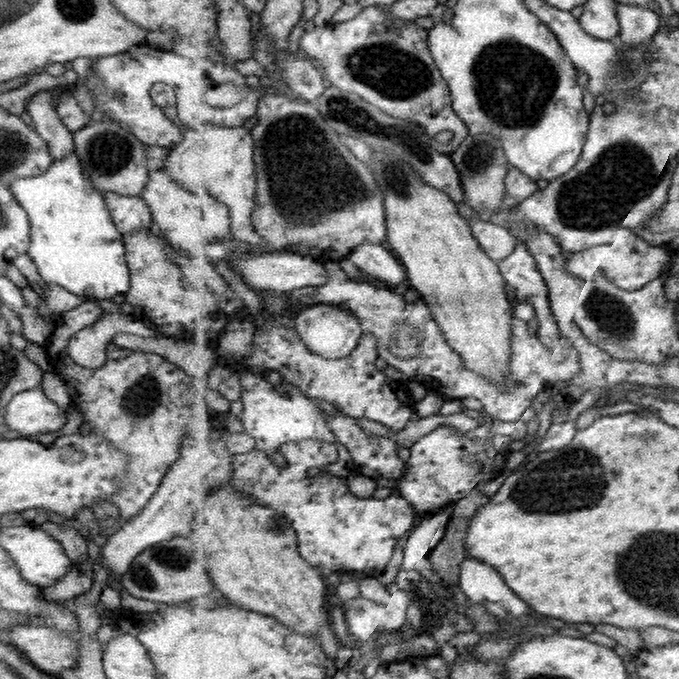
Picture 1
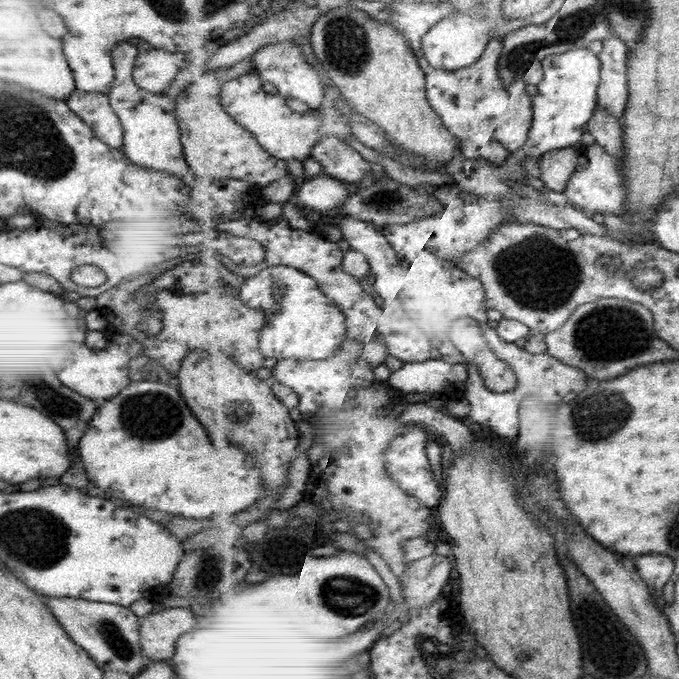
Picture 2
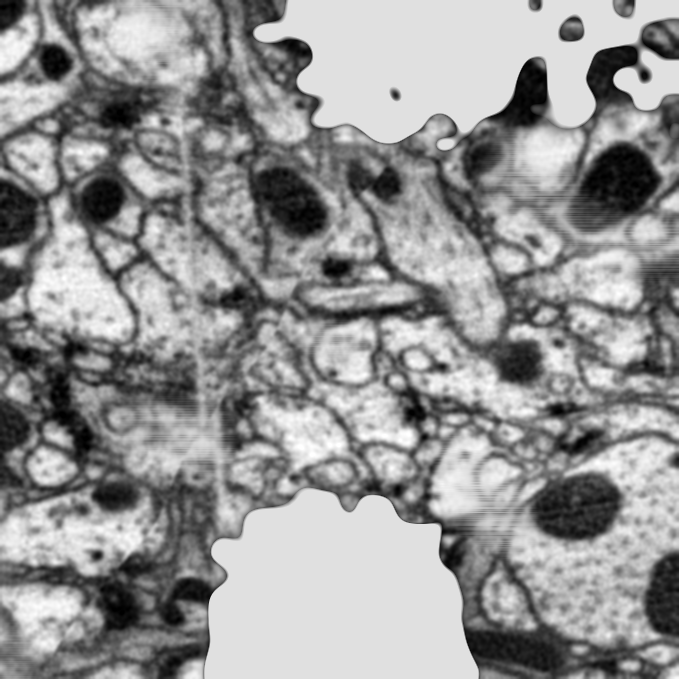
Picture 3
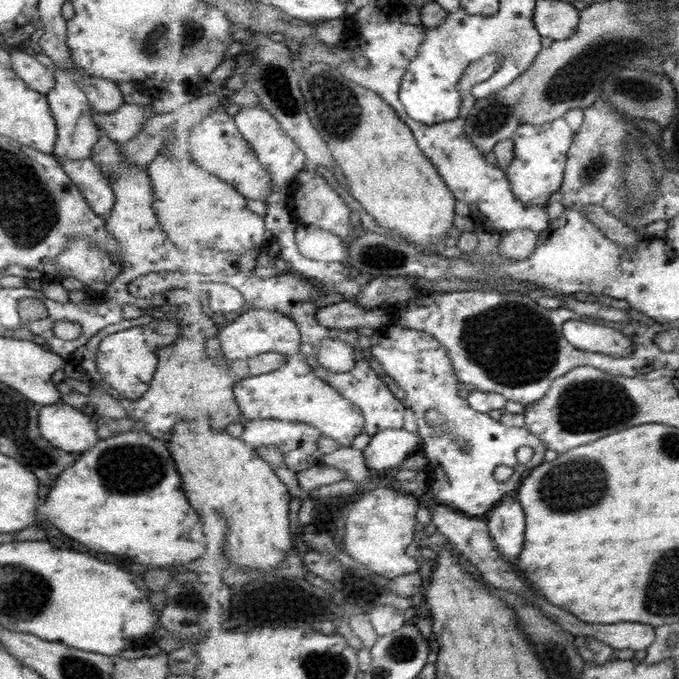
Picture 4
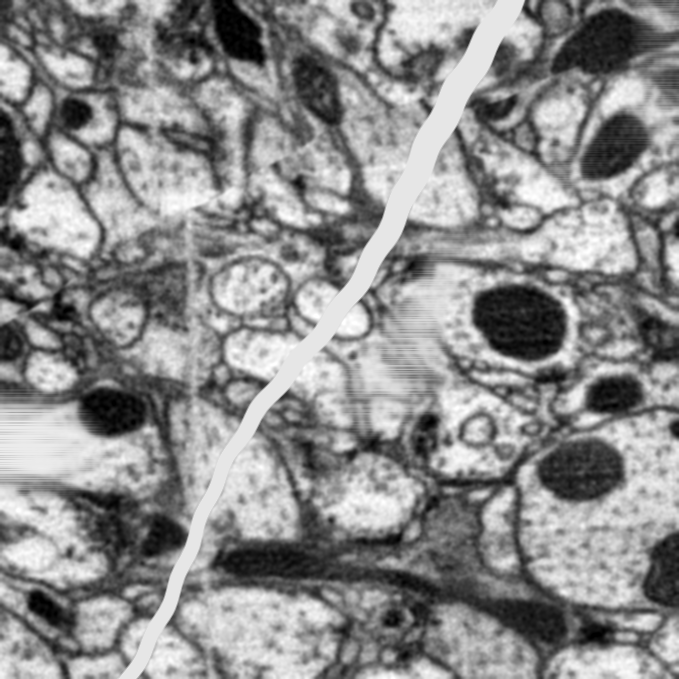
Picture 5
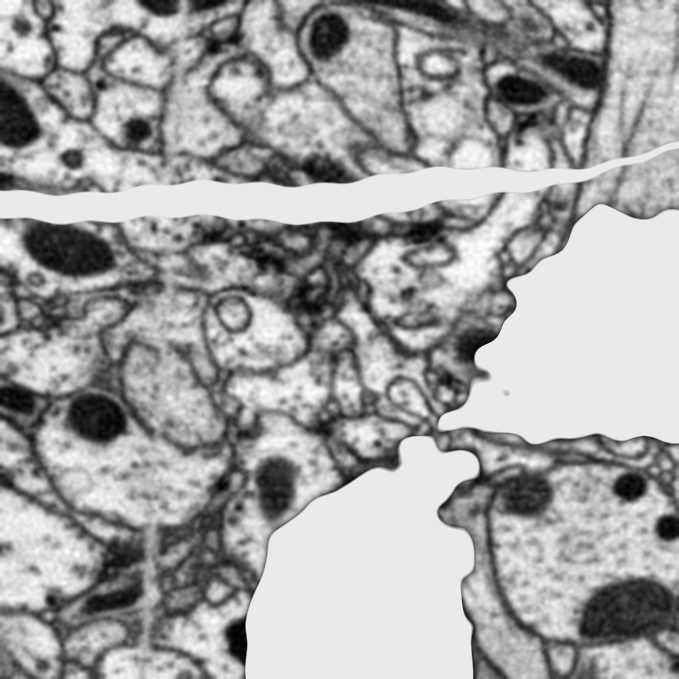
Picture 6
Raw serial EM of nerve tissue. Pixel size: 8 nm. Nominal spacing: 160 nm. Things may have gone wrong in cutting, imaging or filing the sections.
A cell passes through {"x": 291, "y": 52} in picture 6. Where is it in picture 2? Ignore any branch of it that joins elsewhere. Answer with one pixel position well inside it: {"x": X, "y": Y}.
{"x": 283, "y": 66}

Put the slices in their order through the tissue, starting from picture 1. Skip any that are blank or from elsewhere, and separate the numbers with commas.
1, 3, 5, 4, 2, 6

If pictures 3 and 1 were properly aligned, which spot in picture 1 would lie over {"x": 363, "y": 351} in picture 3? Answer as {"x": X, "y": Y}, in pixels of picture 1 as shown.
{"x": 353, "y": 327}

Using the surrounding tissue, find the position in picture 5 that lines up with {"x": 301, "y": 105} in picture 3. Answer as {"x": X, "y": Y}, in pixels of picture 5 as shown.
{"x": 269, "y": 35}

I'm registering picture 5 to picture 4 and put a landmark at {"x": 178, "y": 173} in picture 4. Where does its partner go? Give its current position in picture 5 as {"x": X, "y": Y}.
{"x": 149, "y": 128}

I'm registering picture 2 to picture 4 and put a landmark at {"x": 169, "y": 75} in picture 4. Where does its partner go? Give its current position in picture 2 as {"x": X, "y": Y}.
{"x": 187, "y": 24}

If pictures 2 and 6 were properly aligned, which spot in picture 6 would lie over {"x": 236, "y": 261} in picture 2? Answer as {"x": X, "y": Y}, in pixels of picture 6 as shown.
{"x": 196, "y": 281}

